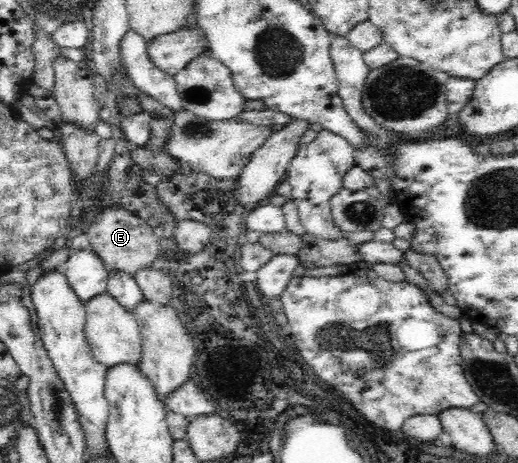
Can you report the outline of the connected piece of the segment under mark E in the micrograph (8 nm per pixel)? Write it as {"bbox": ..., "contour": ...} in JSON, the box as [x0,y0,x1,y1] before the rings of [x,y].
{"bbox":[86,206,161,275],"contour":[[[122,206],[104,208],[88,226],[86,233],[90,241],[90,250],[102,259],[108,272],[122,271],[128,275],[136,275],[143,268],[156,265],[161,257],[160,242],[152,227]]]}

